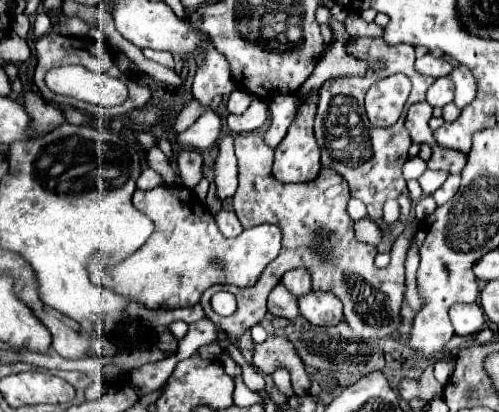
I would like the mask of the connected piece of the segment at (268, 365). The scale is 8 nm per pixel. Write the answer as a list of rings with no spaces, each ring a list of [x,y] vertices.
[[[270,336],[262,344],[254,344],[254,366],[264,374],[274,372],[278,366],[284,366],[292,374],[292,384],[298,396],[308,394],[310,378],[304,372],[304,364],[296,354],[290,340],[280,336]]]

